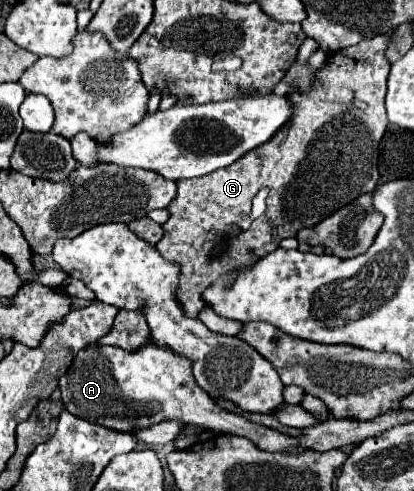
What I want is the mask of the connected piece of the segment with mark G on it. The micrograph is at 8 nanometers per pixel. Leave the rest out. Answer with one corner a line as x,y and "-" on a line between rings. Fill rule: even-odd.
387,34
363,40
353,48
341,48
337,52
329,52
329,64
315,72
313,86
315,90
299,90
293,86
289,90
289,100
297,104
297,112
293,112
293,120
269,140
269,144
261,144
253,152
247,152
237,164
229,168
219,168
213,176
203,176
201,180
179,180
177,196
167,206
171,218
163,224
165,236
157,244
157,250
167,260
173,260
181,266
181,280
177,288
177,300
181,302
187,316
197,318
197,314
207,306
201,300
201,292
213,284
219,276
233,272
243,266
255,264
259,258
267,256
283,238
295,236
301,228
311,228
343,208
345,204
357,200
361,194
373,192
379,182
377,156
379,142
389,124
385,112
385,92
387,92
387,74
389,60
385,50
391,38
-
267,188
267,210
261,218
253,220
249,230
241,230
239,222
251,214
251,200
261,190

